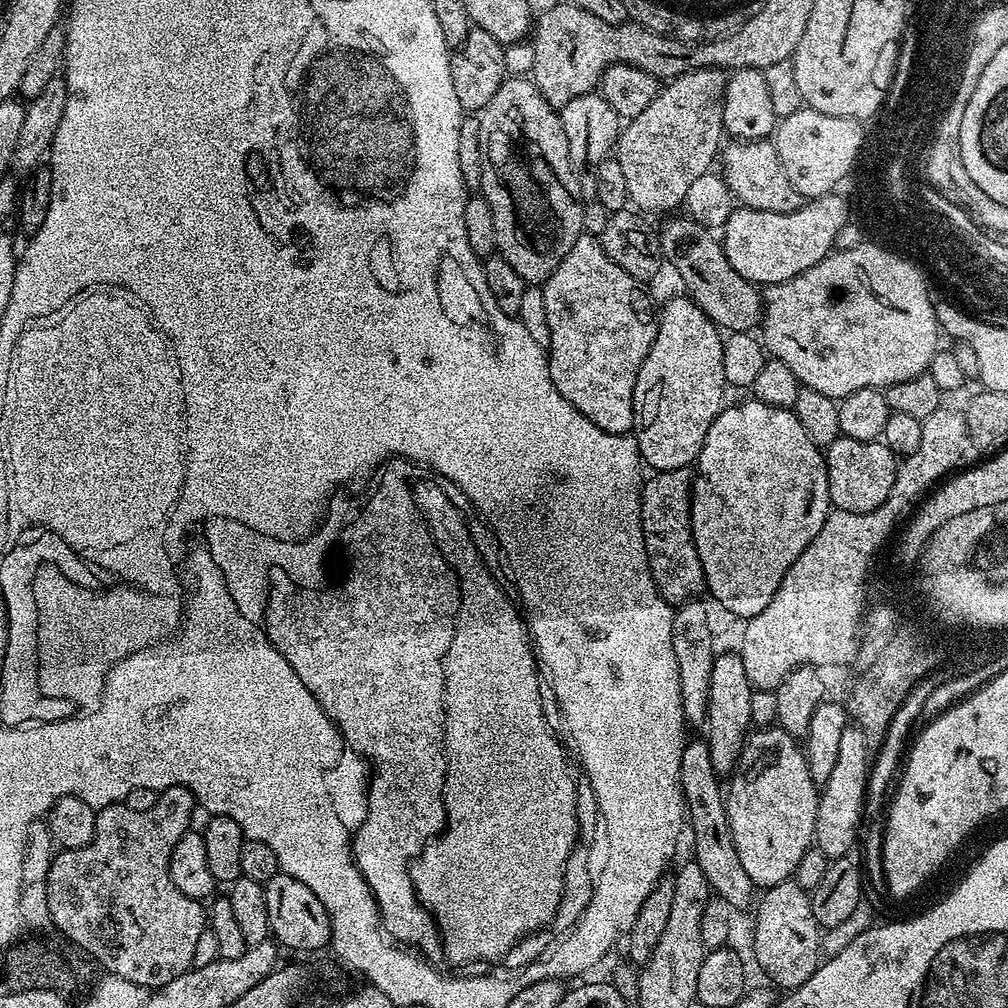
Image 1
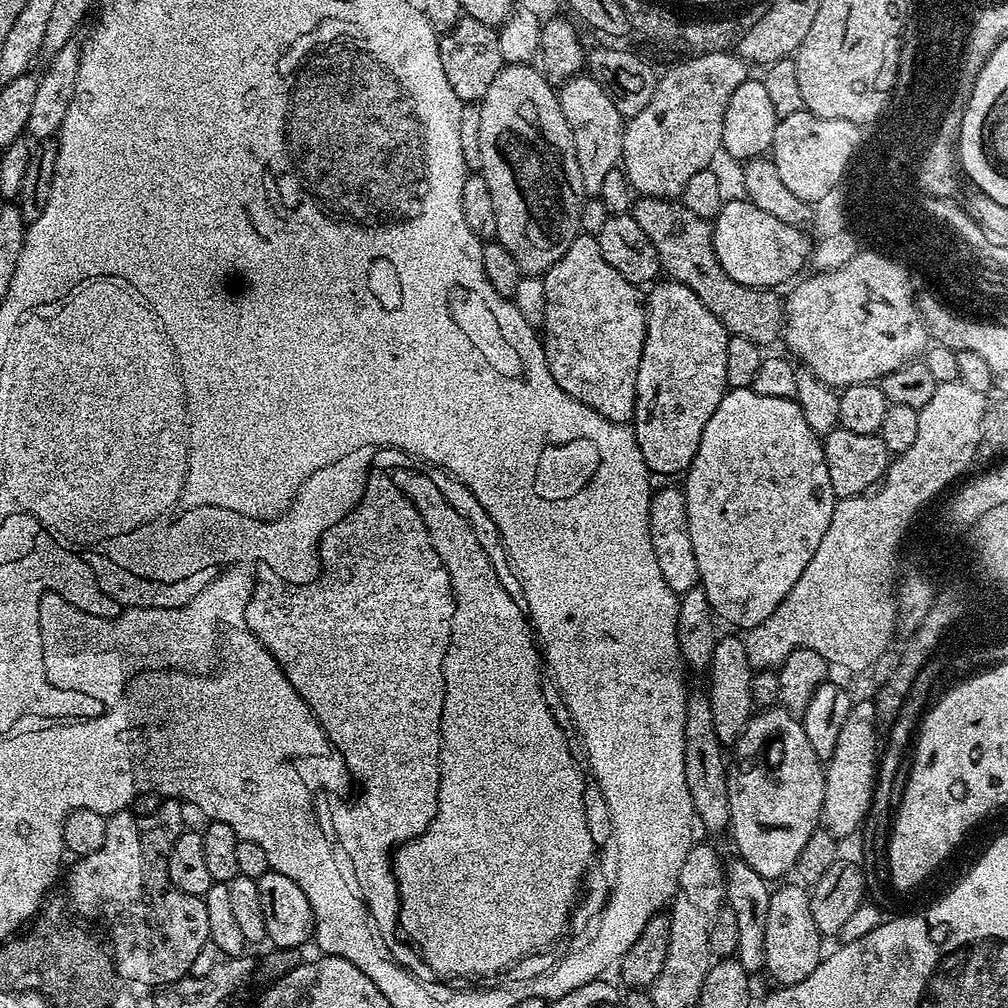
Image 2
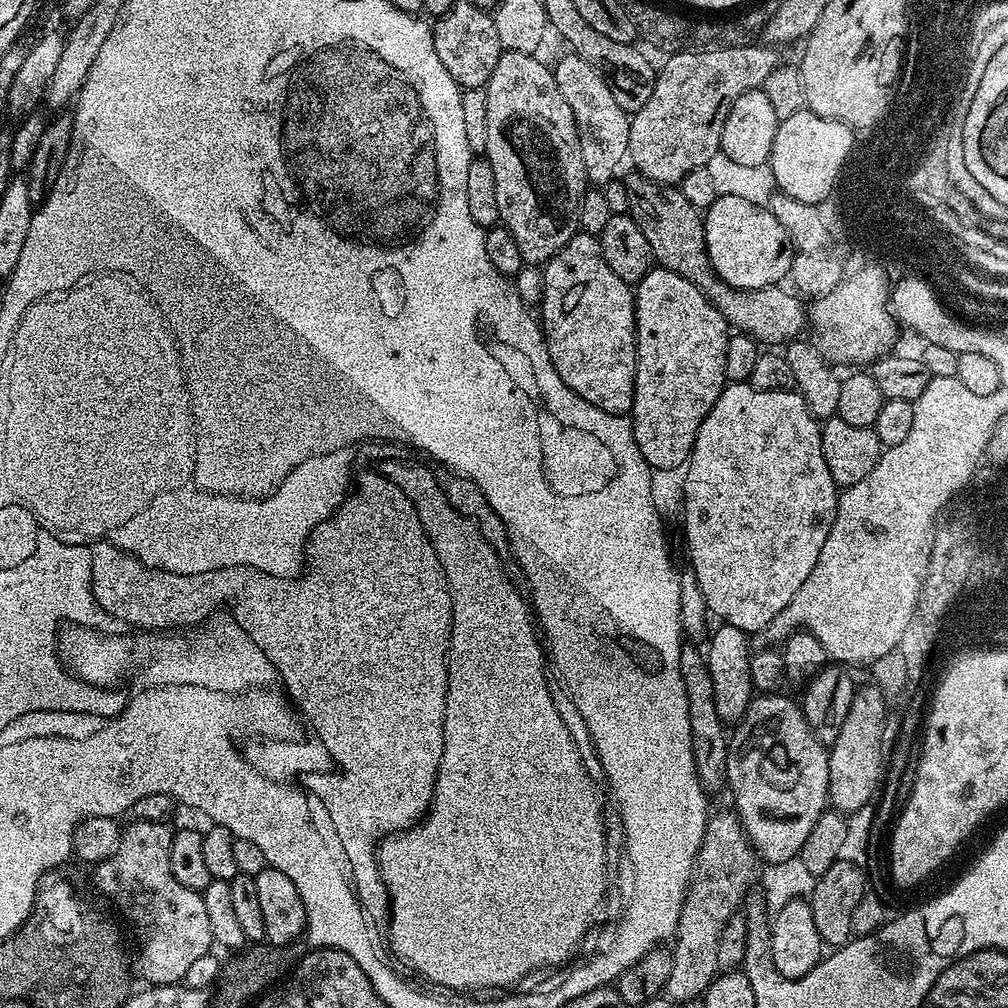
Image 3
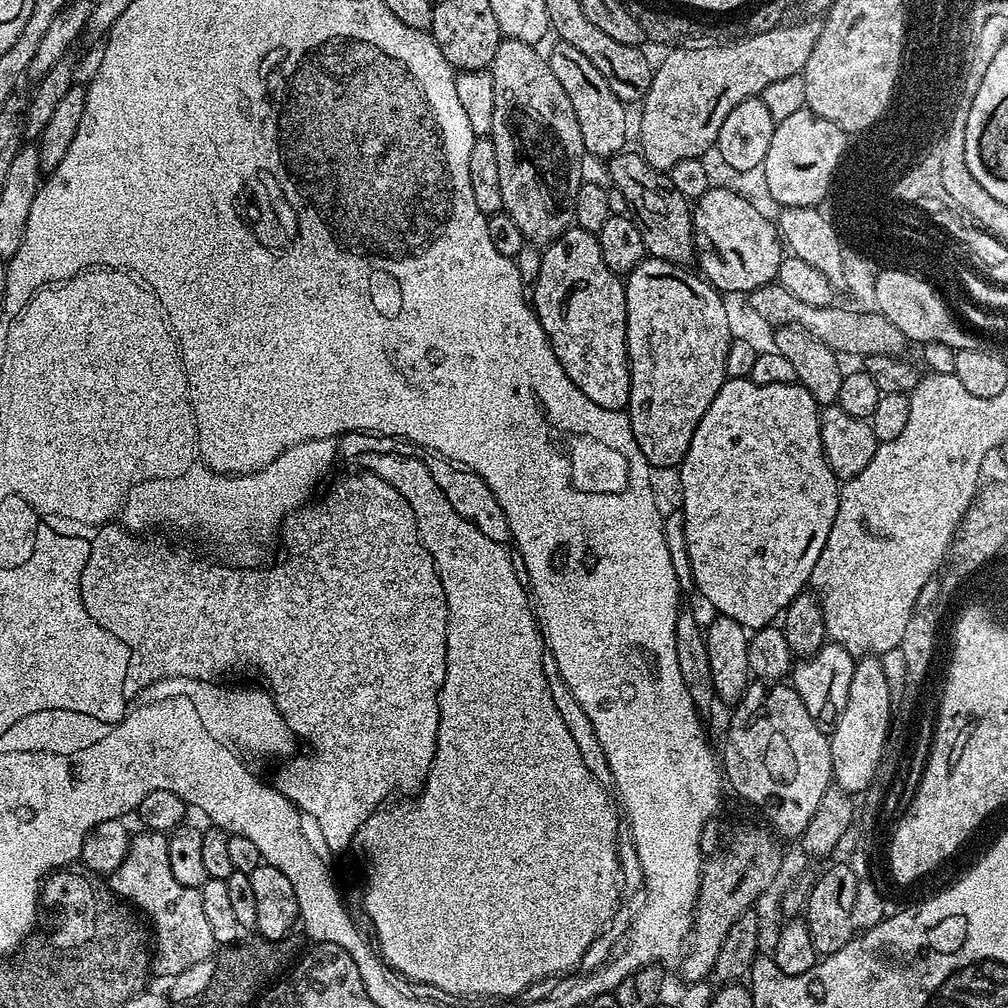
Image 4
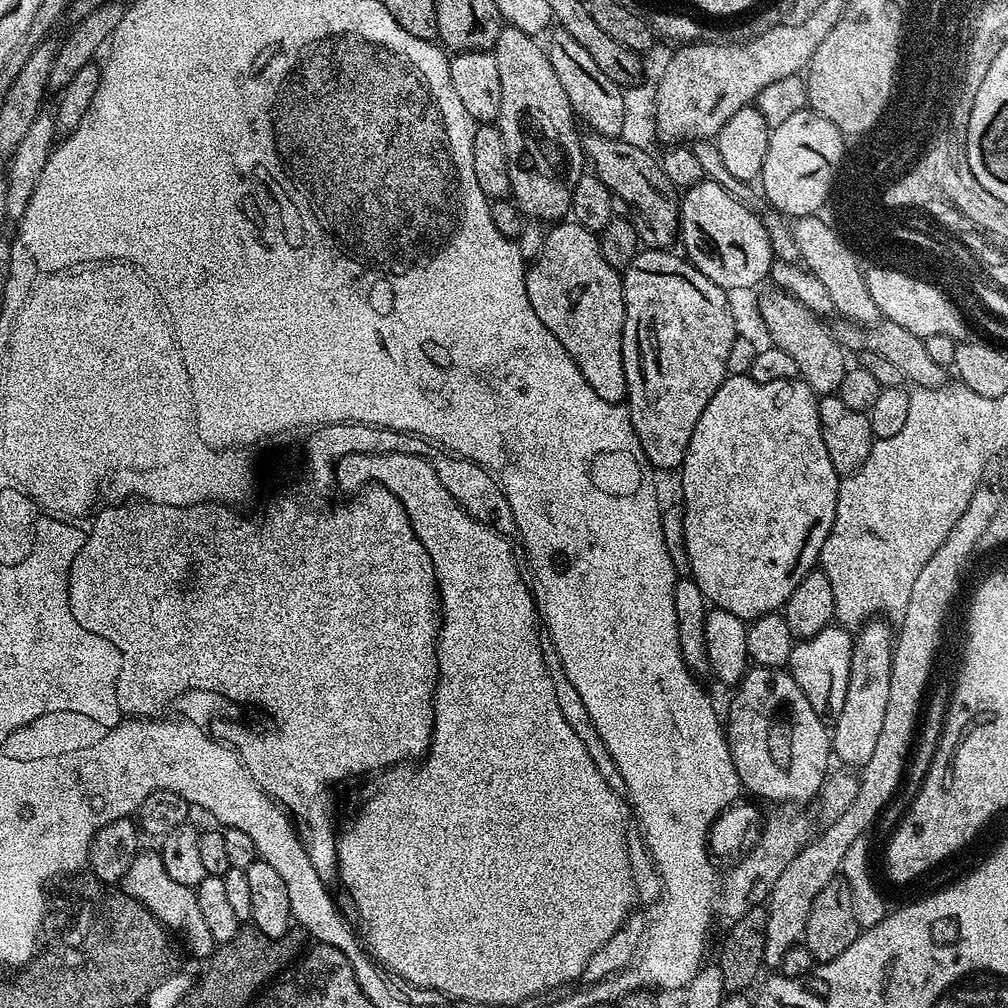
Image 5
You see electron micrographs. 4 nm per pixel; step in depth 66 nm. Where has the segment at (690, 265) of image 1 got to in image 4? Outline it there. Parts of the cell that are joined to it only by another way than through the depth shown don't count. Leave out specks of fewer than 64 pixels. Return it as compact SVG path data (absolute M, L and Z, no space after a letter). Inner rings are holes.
M625 150L608 161L611 185L626 198L629 213L642 236L645 253L663 261L687 265L695 257L691 203L675 189L671 177L650 167L641 153ZM779 282L763 284L762 287L751 293L752 308L764 320L769 320L772 326L795 326L805 328L810 334L814 334L814 338L818 338L820 342L826 346L830 346L832 351L837 354L843 354L845 357L857 356L863 358L873 356L874 354L886 354L887 356L903 357L906 341L902 330L898 330L898 326L894 326L894 322L886 319L880 311L877 310L857 310L852 306L826 306L826 305L808 305L806 302L800 301L797 297L786 289Z

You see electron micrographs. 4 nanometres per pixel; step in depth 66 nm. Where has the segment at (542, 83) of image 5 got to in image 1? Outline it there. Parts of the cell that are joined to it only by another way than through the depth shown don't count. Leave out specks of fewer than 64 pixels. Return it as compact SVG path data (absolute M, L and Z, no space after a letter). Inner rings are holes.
M513 76L505 78L502 86L498 86L498 94L490 98L478 119L484 151L479 191L486 202L490 202L490 211L494 214L496 252L514 266L525 285L543 285L584 232L582 214L586 201L580 195L580 177L570 158L570 146L566 142L566 130L562 130L559 111L546 102L531 79Z

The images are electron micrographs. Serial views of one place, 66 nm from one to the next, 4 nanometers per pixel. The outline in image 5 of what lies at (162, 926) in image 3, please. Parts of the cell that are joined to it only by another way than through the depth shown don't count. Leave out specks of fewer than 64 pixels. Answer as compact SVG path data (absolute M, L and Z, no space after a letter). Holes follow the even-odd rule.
M142 850L138 853L134 862L130 862L130 870L126 870L126 874L120 879L119 887L125 896L145 904L169 933L176 935L177 932L194 955L208 958L216 951L218 945L214 938L210 938L210 929L206 927L206 922L202 918L202 909L198 906L195 888L187 888L182 886L182 882L174 882L174 878L170 878L166 866L162 866L159 851Z

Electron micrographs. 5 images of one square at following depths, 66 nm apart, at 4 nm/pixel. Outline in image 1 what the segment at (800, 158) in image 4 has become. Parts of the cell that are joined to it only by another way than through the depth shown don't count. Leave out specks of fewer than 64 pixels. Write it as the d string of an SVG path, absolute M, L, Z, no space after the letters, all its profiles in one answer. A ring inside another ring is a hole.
M802 106L777 123L774 143L790 186L802 198L815 198L829 195L835 184L848 180L847 171L856 159L856 144L860 144L860 128L848 124L848 120L836 120L833 115L816 116L813 108Z

